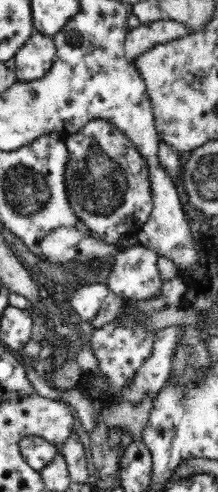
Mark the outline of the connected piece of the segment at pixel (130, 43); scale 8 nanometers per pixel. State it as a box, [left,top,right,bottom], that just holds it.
[124,17,188,62]

